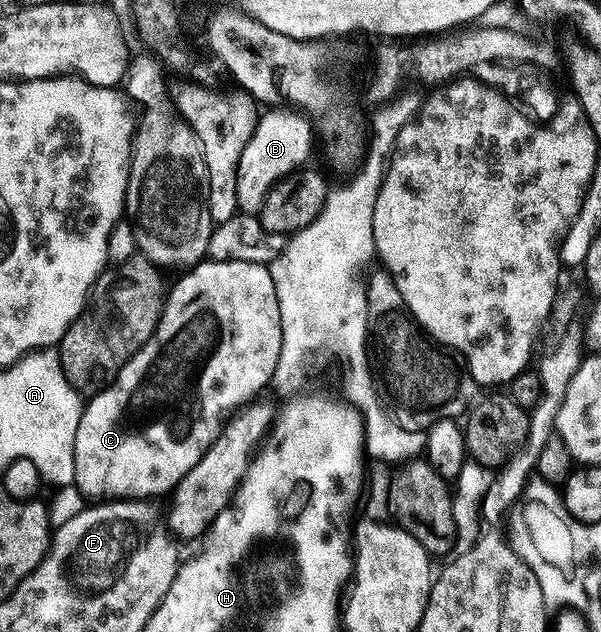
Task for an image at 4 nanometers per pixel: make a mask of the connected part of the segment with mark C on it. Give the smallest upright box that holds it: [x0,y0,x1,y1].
[74,258,282,501]

